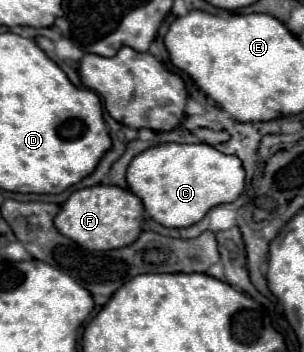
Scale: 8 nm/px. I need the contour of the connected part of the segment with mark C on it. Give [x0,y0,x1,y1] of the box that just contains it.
[127,144,245,228]

